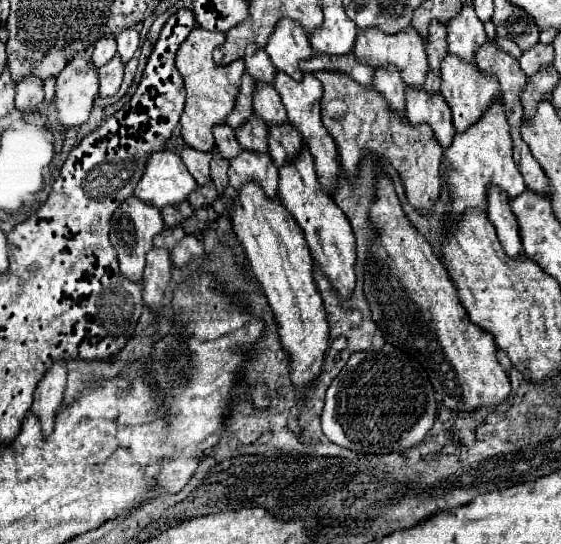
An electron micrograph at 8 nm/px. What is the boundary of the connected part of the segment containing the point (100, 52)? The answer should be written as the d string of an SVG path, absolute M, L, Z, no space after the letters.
M107 35L107 37L101 37L97 43L95 43L95 49L93 49L93 65L99 69L101 65L109 63L111 57L117 53L117 43L115 43L115 35Z

